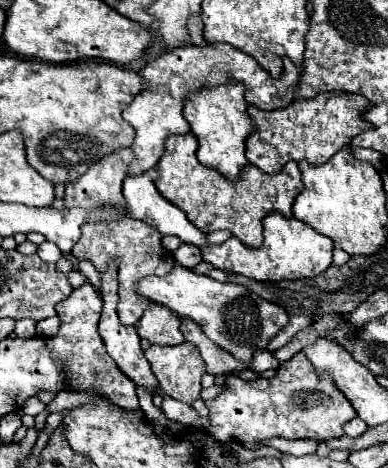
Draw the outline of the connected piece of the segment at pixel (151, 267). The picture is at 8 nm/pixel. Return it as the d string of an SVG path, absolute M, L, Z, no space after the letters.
M124 214L120 220L96 220L82 224L82 236L74 244L76 258L90 260L98 272L104 272L110 260L118 262L118 318L124 326L134 326L152 302L138 294L138 280L144 276L166 276L174 268L174 256L160 244L162 234L150 224Z

